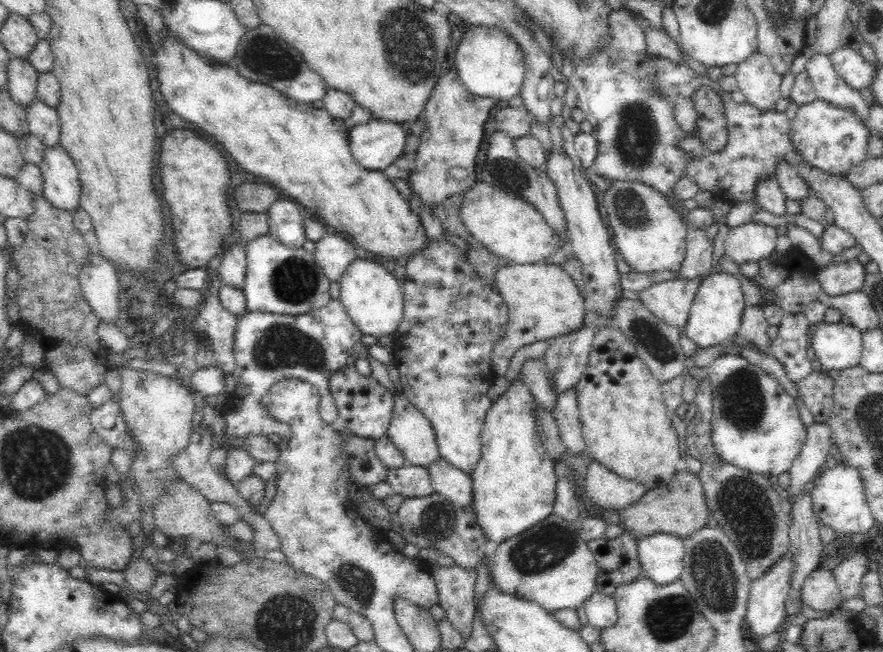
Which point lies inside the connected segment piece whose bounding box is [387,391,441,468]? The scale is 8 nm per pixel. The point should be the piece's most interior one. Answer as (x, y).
(410, 431)

